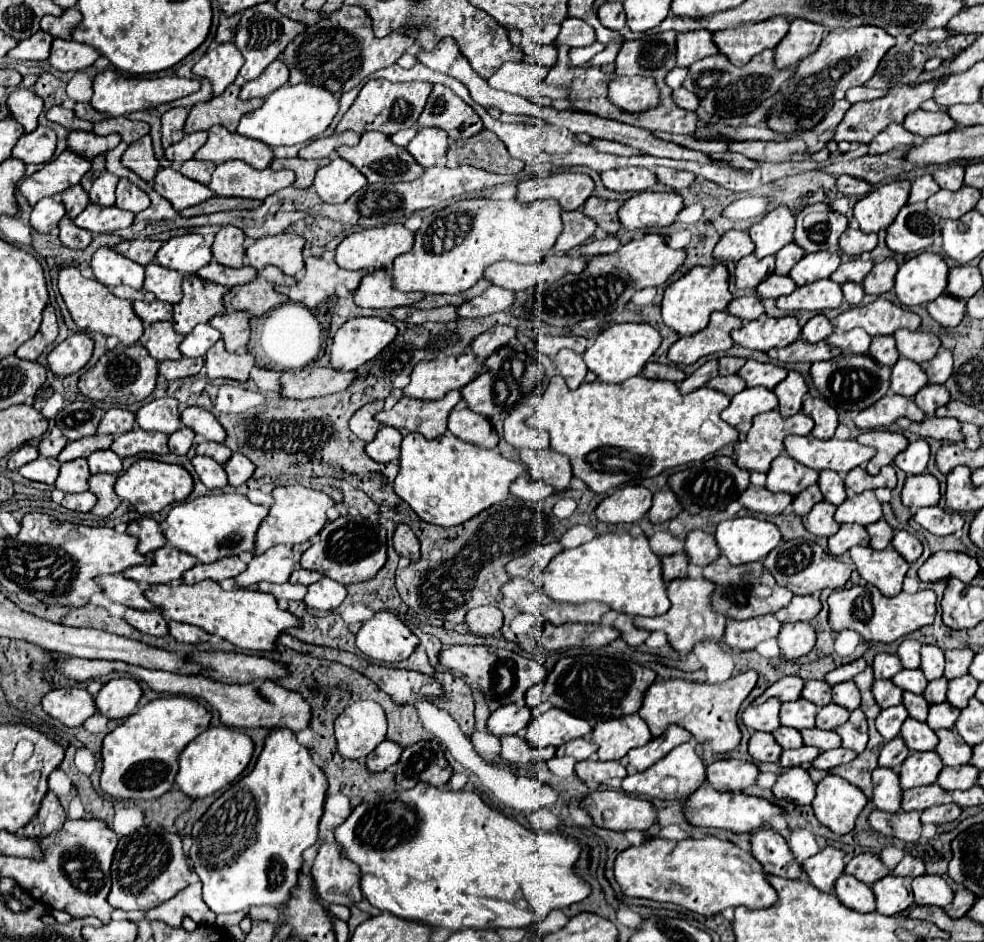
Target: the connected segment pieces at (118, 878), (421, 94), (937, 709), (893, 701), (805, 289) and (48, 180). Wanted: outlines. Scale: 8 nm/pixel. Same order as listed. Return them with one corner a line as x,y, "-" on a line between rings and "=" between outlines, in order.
145,825
133,835
125,835
119,839
111,865
113,887
109,893
109,905
119,907
123,911
131,911
131,909
147,911
181,893
189,885
187,883
189,875
191,875
191,867
181,847
181,837
169,833
163,827
153,829
=
371,79
359,91
355,103
343,115
337,125
337,131
381,131
385,135
393,135
399,129
417,129
417,119
427,103
429,93
433,91
433,83
411,81
411,83
391,83
387,79
=
937,703
937,705
931,705
929,707
929,717
927,717
927,725
933,727
933,731
939,731
939,729
953,729
955,727
955,721
959,717
959,709
953,707
951,703
=
877,679
873,683
873,695
875,695
875,701
883,709
887,709
891,705
899,705
903,701
903,689
895,687
895,683
891,679
=
819,279
815,283
797,287
791,295
783,295
777,299
777,307
785,311
793,309
807,309
807,311
823,311
835,309
843,301
841,285
833,283
831,279
=
65,149
57,159
43,165
41,171
25,177
19,185
19,191
27,197
31,205
47,195
57,195
71,185
77,185
81,177
91,169
89,159

